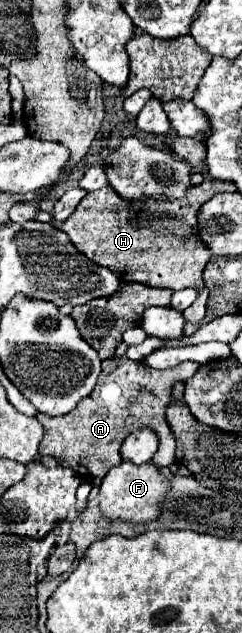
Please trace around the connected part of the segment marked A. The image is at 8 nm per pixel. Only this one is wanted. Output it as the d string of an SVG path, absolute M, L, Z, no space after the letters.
M125 356L105 360L93 394L83 398L73 412L53 418L47 414L37 416L45 428L39 454L53 456L61 466L77 462L79 466L69 468L77 470L83 478L105 478L111 468L121 464L119 448L123 440L139 428L151 428L159 436L159 450L154 454L153 462L159 468L171 466L175 462L175 438L165 420L165 406L171 400L173 384L179 380L185 382L197 372L197 368L199 364L195 362L183 362L181 366L169 370L155 370Z

